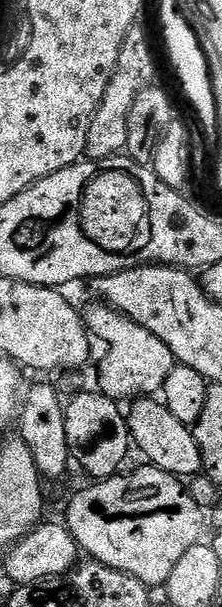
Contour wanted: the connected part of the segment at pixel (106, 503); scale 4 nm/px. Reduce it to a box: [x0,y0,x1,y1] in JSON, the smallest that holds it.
[64,464,204,588]

